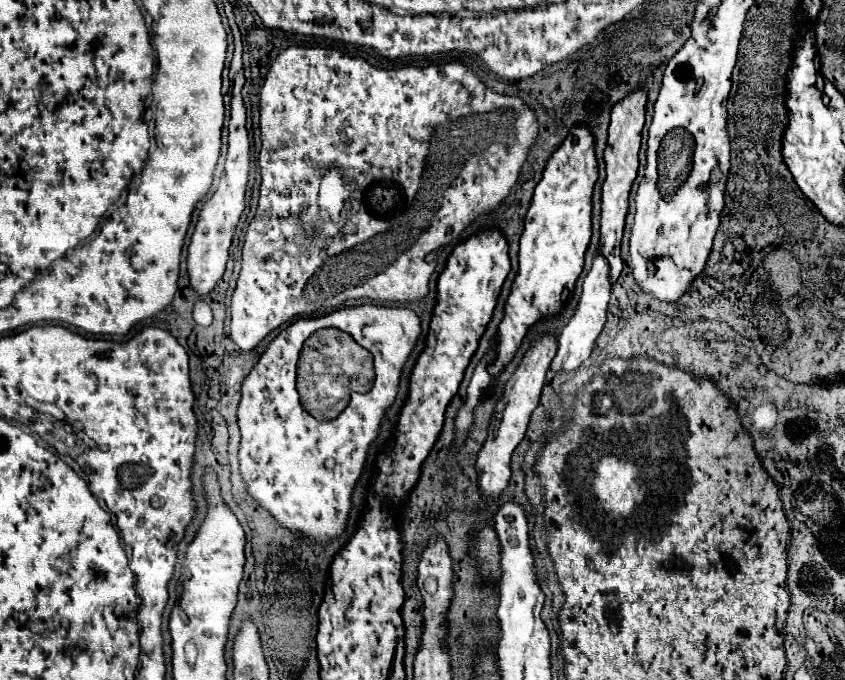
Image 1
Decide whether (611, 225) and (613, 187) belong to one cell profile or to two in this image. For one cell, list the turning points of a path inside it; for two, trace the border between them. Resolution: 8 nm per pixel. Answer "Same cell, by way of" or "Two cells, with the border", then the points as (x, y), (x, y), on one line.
Same cell, by way of (614, 206)

